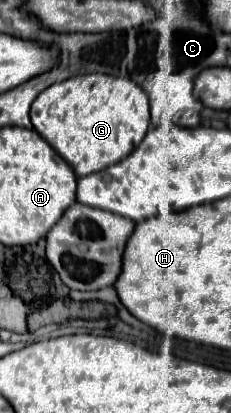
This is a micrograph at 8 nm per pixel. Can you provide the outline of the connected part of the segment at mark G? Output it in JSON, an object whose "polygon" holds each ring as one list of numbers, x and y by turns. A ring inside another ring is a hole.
{"polygon":[[102,73,78,74,64,83,50,85,32,103,30,119,50,147,68,161,76,177,98,173,126,159,150,127,148,97,142,87,130,79]]}

